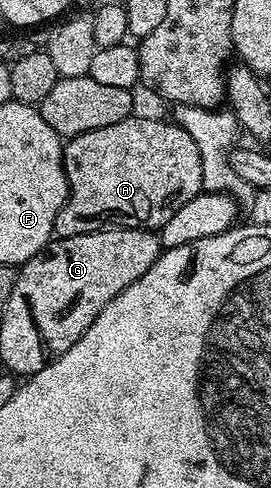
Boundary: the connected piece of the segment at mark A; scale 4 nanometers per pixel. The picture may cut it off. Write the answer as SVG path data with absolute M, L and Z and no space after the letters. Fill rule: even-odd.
M134 115L123 119L123 123L111 123L111 127L95 127L95 131L83 131L83 135L75 135L64 142L63 152L65 155L65 174L69 180L69 197L65 206L59 211L55 219L54 234L57 237L74 237L91 231L99 231L106 227L119 229L151 229L157 231L163 226L175 211L179 210L188 200L195 199L202 192L202 164L200 162L199 148L196 147L198 138L192 136L181 125L173 121L160 121L157 117L140 117Z

